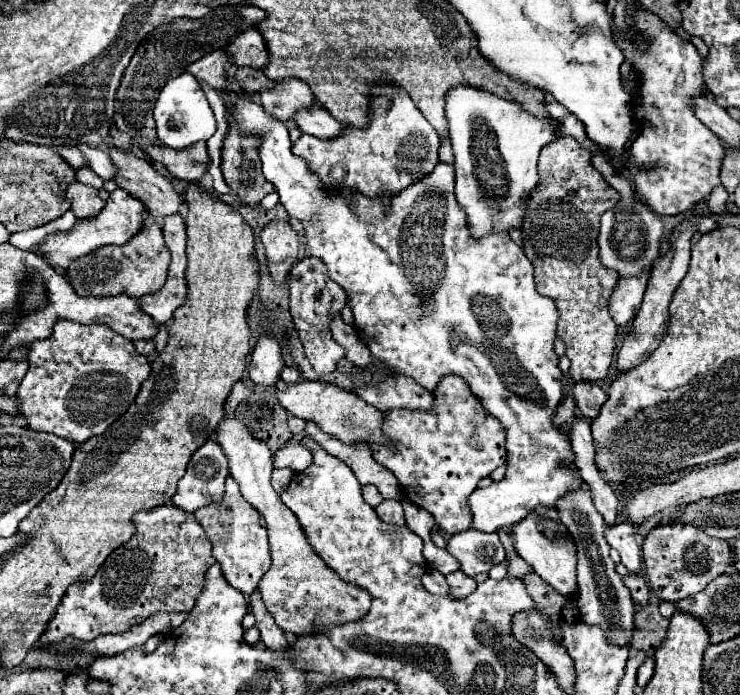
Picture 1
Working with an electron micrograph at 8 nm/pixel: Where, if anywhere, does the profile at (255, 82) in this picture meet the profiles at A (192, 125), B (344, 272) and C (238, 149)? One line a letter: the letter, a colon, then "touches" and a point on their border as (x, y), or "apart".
A: apart
B: touches (245, 93)
C: apart

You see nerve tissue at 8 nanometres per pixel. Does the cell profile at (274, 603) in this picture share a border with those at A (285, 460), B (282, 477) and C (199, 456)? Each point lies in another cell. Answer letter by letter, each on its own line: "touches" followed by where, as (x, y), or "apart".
A: touches (271, 461)
B: touches (271, 483)
C: touches (225, 456)

